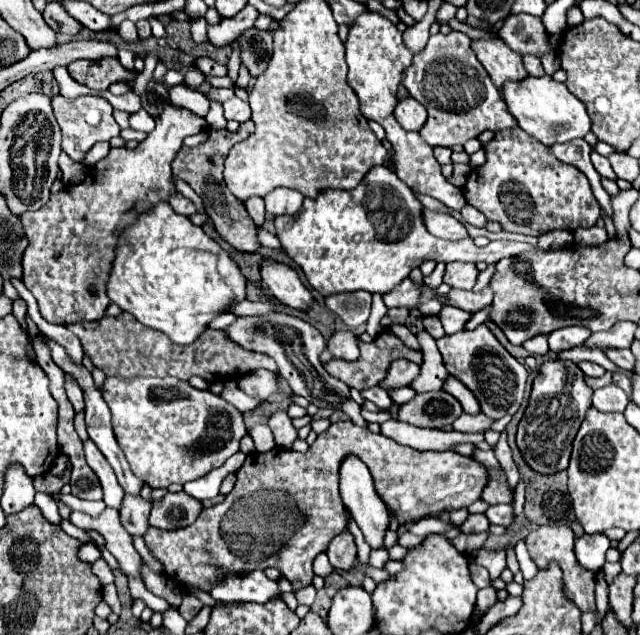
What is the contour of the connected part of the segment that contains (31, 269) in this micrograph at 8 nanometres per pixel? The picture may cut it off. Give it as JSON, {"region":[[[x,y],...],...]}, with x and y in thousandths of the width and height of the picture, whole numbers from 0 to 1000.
{"region":[[[259,165],[253,181],[244,184],[244,203],[238,209],[231,209],[231,216],[225,222],[216,225],[213,235],[172,235],[169,247],[163,247],[156,257],[150,257],[131,279],[131,285],[119,288],[119,291],[106,291],[103,298],[97,298],[94,304],[88,307],[78,307],[75,320],[69,326],[63,326],[59,332],[41,332],[38,339],[31,339],[31,351],[38,357],[38,370],[44,376],[44,389],[34,402],[34,443],[38,449],[50,458],[50,465],[56,468],[59,474],[59,483],[63,483],[63,493],[66,499],[75,506],[75,509],[84,509],[84,512],[109,512],[109,509],[125,509],[125,506],[153,506],[166,496],[166,483],[172,480],[172,471],[169,471],[169,461],[166,461],[166,446],[169,446],[169,433],[172,433],[172,424],[175,424],[175,408],[178,408],[178,398],[181,398],[181,383],[188,376],[188,370],[194,367],[197,357],[203,357],[206,351],[213,351],[213,345],[222,339],[222,335],[231,335],[241,323],[247,323],[250,317],[263,317],[269,307],[275,307],[275,291],[272,291],[272,276],[269,276],[269,254],[272,247],[278,244],[281,231],[284,231],[284,222],[294,216],[294,213],[306,213],[313,206],[322,206],[322,187],[300,178],[297,172],[288,172],[288,169],[275,169],[275,165]]]}

